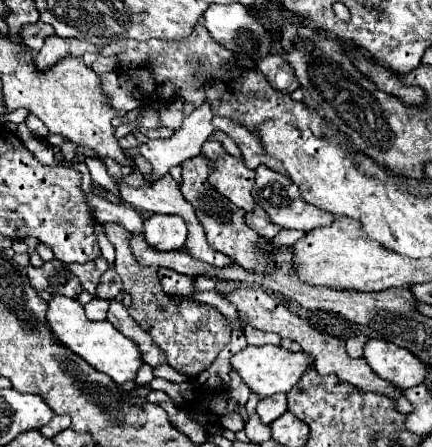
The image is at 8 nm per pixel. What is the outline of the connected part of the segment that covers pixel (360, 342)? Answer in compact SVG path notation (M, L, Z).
M350 337L346 341L346 349L348 349L348 355L350 357L362 357L362 347L364 347L366 339L360 339L360 337Z

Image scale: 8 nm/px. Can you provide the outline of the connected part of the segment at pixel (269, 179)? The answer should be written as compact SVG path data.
M260 165L260 167L256 169L256 183L254 183L254 187L252 187L252 197L254 197L256 205L260 205L260 207L268 213L270 221L272 221L274 225L284 227L284 229L312 231L312 229L316 229L316 227L324 227L324 225L330 225L330 223L334 221L334 215L330 215L328 211L318 209L316 205L310 205L310 203L302 197L298 185L294 185L286 175L280 175L280 173L276 173L276 171L272 171L272 169L264 167L264 165Z

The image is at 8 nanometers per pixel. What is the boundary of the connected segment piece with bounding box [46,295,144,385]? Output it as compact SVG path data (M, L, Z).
M62 295L52 297L52 301L48 303L46 317L48 317L48 325L54 331L54 335L58 337L58 341L64 343L66 347L70 347L74 353L78 353L94 369L110 375L118 385L124 385L126 381L136 379L138 369L144 365L140 345L136 345L136 341L132 341L130 337L126 337L118 329L114 329L114 325L110 325L110 321L92 323L84 315L84 307L78 303L78 299L70 299L70 297L62 297Z

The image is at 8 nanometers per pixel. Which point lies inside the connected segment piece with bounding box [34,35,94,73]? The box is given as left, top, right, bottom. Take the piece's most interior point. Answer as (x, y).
(56, 48)

